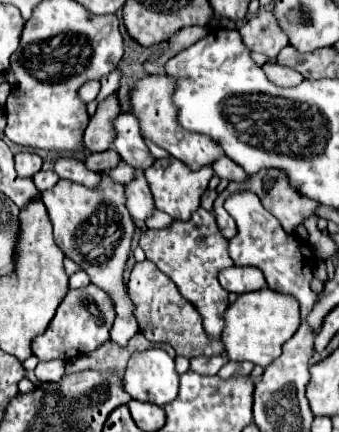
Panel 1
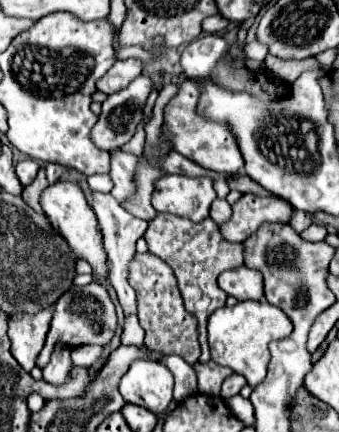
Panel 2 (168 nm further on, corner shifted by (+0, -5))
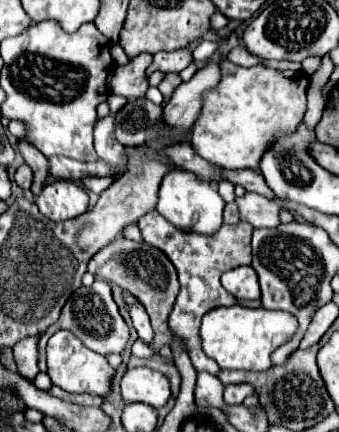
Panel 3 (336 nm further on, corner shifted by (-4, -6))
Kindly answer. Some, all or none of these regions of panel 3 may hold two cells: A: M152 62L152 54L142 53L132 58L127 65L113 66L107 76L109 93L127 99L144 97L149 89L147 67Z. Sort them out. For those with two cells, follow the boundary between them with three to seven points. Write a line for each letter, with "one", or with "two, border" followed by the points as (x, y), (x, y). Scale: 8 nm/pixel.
A: one

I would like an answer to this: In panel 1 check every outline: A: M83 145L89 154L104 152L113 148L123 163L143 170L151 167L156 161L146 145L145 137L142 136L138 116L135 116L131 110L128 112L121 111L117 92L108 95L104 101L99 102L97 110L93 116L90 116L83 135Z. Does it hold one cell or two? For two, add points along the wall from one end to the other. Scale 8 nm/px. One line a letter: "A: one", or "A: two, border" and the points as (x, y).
A: two, border (123, 113), (113, 121), (115, 128), (115, 136), (112, 142), (113, 147)

